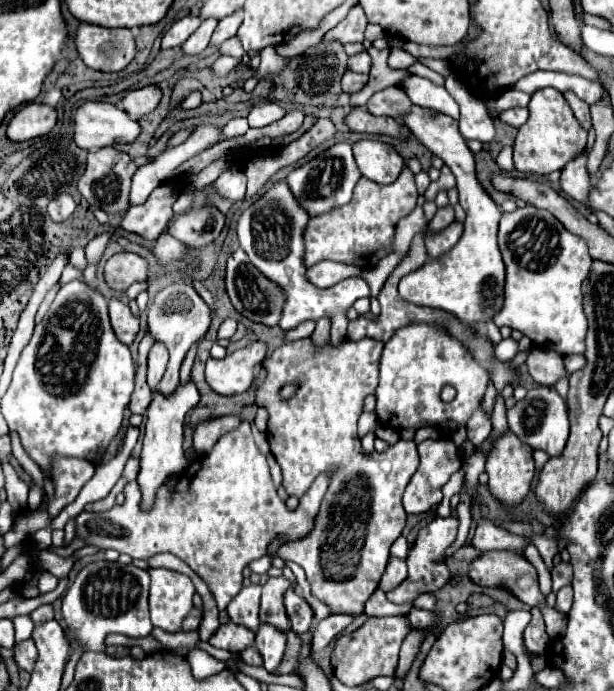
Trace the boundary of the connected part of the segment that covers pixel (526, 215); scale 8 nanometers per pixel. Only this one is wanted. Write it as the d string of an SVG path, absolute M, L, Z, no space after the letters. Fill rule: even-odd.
M525 205L513 213L501 215L499 249L503 253L503 261L507 267L505 303L503 303L501 311L495 315L493 323L497 327L509 327L513 331L521 331L537 347L547 347L561 355L583 353L587 319L585 319L583 303L581 303L583 301L581 285L587 279L591 263L593 263L593 259L587 253L587 243L583 239L579 239L577 235L571 235L567 229L563 229L563 225L549 211Z

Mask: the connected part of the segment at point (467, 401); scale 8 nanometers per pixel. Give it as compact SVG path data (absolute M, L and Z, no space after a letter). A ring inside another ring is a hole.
M411 323L395 331L385 343L379 371L379 387L375 391L377 415L383 425L393 429L409 429L421 421L433 425L457 421L459 425L465 425L471 411L481 403L489 379L487 371L475 361L471 351L443 327L433 323ZM393 383L401 383L401 389L389 389ZM445 383L455 383L457 389L457 397L451 403L441 401L441 389Z

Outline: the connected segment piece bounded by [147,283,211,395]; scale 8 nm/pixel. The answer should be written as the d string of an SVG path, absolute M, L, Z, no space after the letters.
M175 283L165 287L163 291L159 291L155 295L155 299L149 303L149 311L147 311L147 333L155 339L155 343L163 343L169 351L169 365L167 365L167 373L159 383L159 391L169 395L175 391L175 387L179 385L179 367L189 351L191 345L195 345L199 339L203 339L203 335L207 333L211 325L211 315L209 315L209 307L203 299L199 299L197 291L191 285L185 283Z

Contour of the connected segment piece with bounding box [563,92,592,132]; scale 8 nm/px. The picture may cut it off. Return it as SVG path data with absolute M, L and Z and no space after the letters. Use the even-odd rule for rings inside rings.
M565 92L563 96L571 106L580 125L588 132L592 127L589 105L581 101L574 93Z

